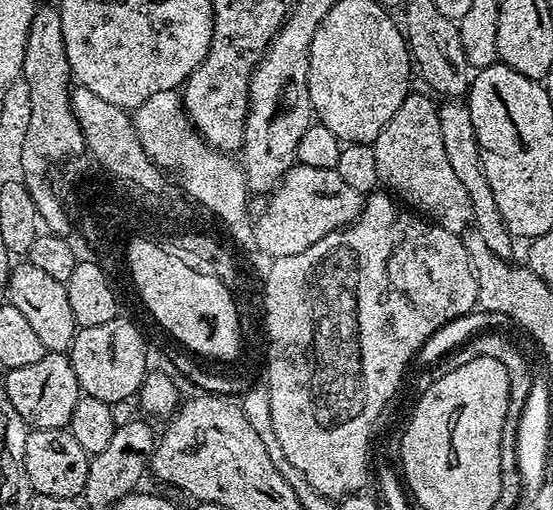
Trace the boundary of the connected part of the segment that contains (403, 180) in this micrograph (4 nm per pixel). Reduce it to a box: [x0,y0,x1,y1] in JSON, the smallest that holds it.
[372,95,472,229]

